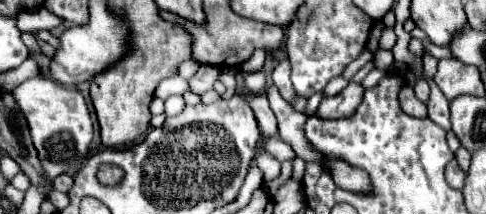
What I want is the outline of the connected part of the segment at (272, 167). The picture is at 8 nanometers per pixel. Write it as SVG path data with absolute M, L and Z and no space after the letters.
M259 150L257 166L259 166L261 172L263 172L263 180L273 180L273 178L277 178L279 172L281 172L281 164L279 164L275 158L271 158L269 154L265 154L263 150Z

